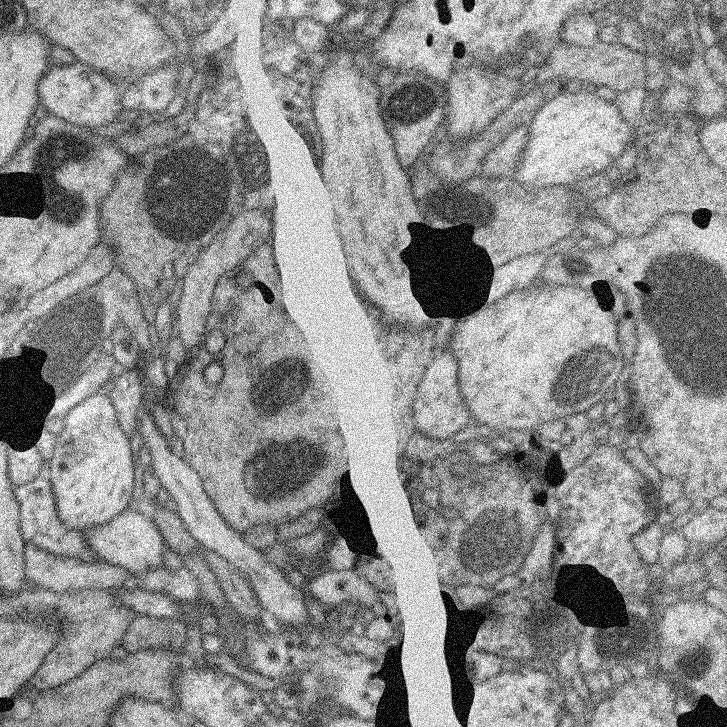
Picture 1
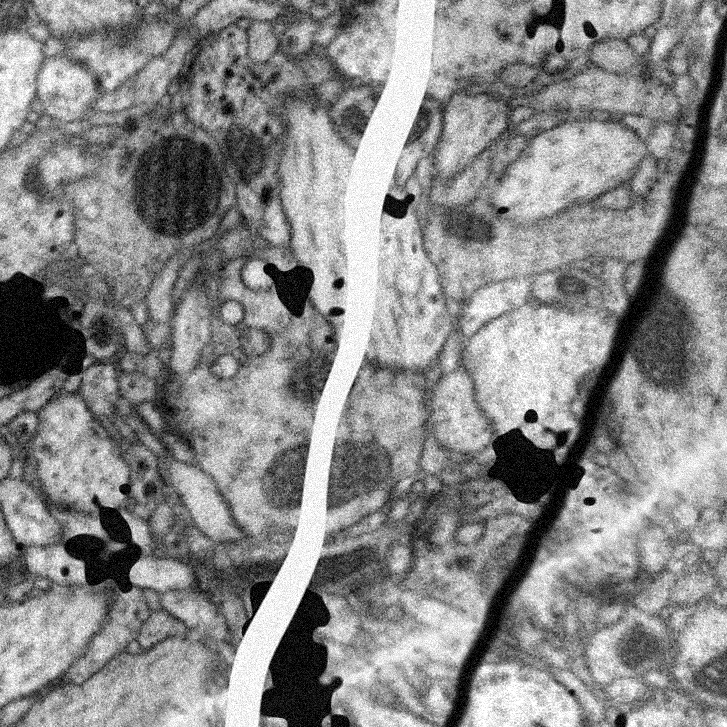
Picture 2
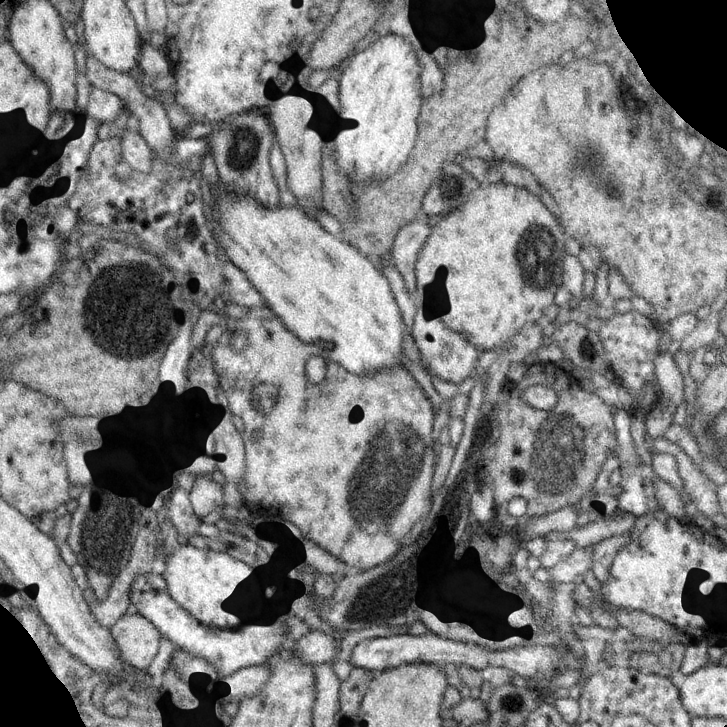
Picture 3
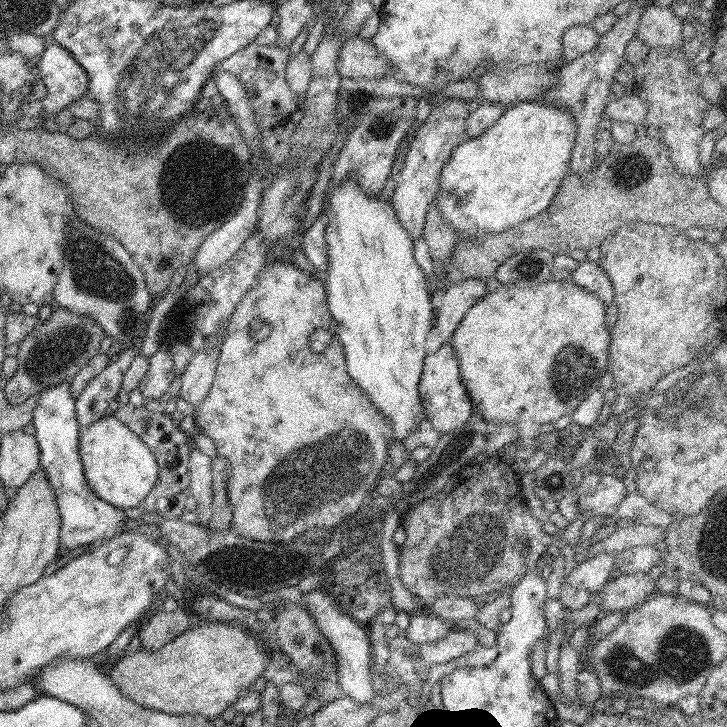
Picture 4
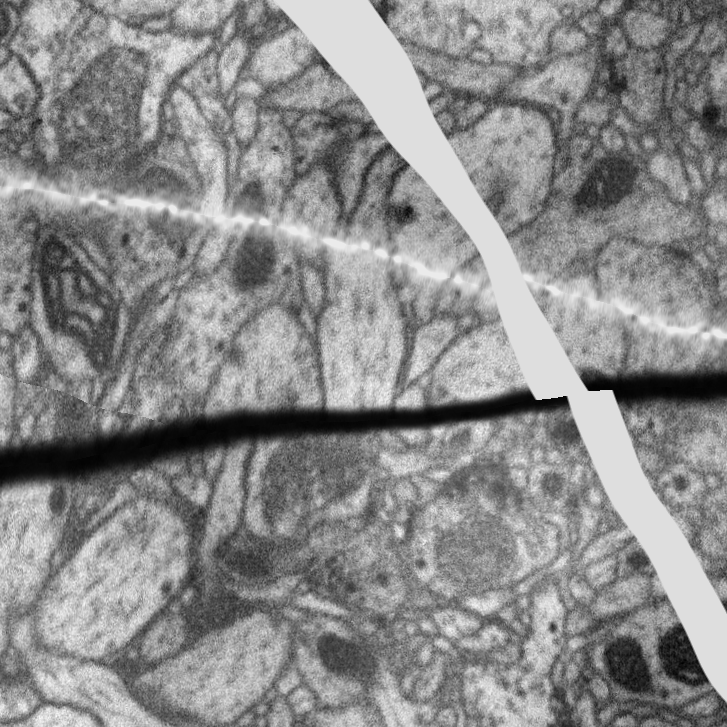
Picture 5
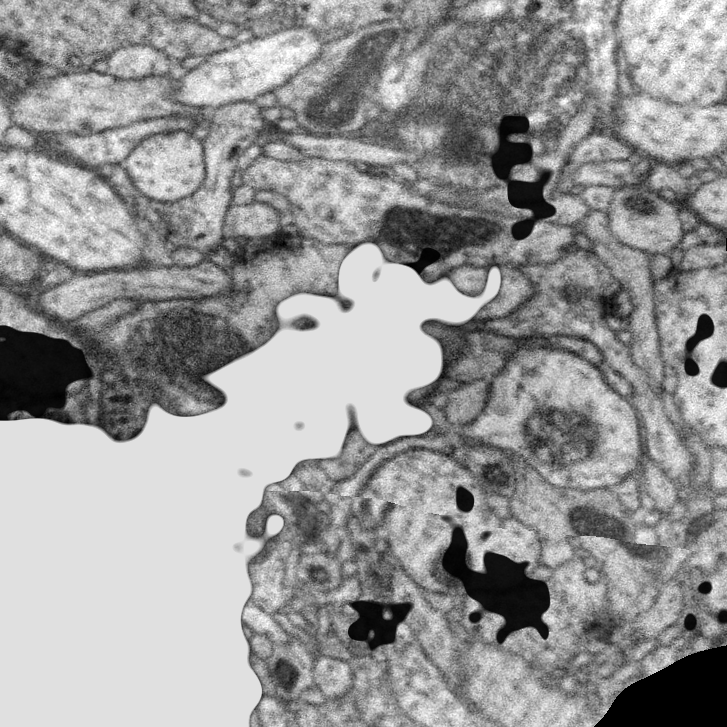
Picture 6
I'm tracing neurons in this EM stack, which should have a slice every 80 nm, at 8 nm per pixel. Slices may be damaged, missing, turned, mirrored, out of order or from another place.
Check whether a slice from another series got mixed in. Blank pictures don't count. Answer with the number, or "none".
none

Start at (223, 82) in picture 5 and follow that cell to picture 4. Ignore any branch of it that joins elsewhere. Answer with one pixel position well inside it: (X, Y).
(295, 13)

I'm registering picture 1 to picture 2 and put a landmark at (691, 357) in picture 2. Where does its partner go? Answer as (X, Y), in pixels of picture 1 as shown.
(726, 349)

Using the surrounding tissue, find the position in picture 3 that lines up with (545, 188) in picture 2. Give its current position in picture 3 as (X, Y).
(384, 119)

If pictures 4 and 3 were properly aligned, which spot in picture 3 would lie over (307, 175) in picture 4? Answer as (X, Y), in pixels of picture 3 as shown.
(209, 242)

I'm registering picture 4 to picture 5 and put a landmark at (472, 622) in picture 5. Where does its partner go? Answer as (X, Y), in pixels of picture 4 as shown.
(454, 630)

